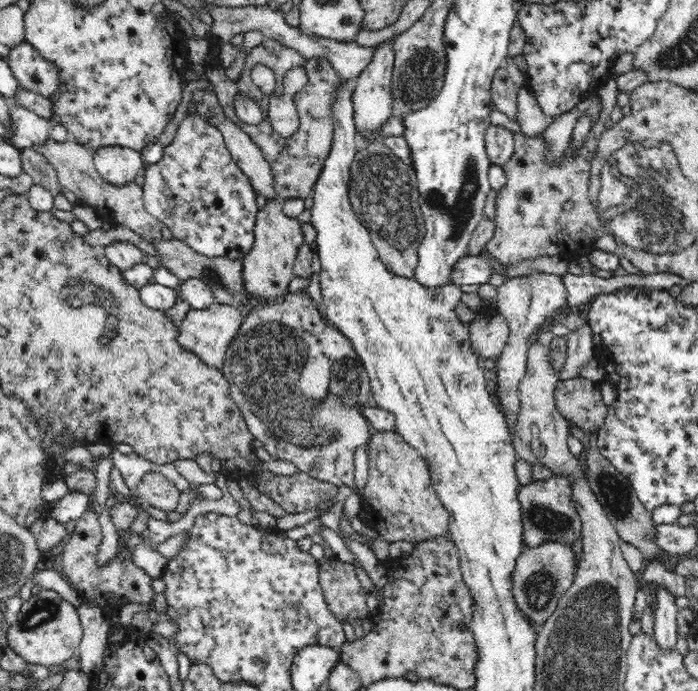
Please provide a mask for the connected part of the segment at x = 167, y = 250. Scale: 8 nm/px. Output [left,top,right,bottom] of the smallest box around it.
[150,239,258,312]

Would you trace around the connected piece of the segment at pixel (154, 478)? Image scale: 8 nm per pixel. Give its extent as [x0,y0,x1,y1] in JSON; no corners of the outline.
[136,471,180,512]

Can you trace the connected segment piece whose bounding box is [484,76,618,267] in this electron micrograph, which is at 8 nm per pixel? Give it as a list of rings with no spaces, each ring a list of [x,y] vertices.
[[[611,76],[606,78],[598,92],[602,106],[600,116],[578,150],[570,142],[562,158],[547,160],[551,144],[543,137],[543,132],[534,136],[521,132],[514,135],[514,154],[503,166],[507,183],[497,192],[495,200],[494,236],[484,247],[484,252],[504,267],[540,256],[568,259],[574,255],[586,255],[594,249],[596,241],[609,233],[596,205],[589,197],[589,186],[592,159],[600,137],[608,130],[607,119],[617,105],[618,89],[615,79]]]

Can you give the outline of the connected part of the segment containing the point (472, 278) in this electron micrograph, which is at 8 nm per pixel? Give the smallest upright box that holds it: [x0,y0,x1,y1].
[451,254,495,286]

